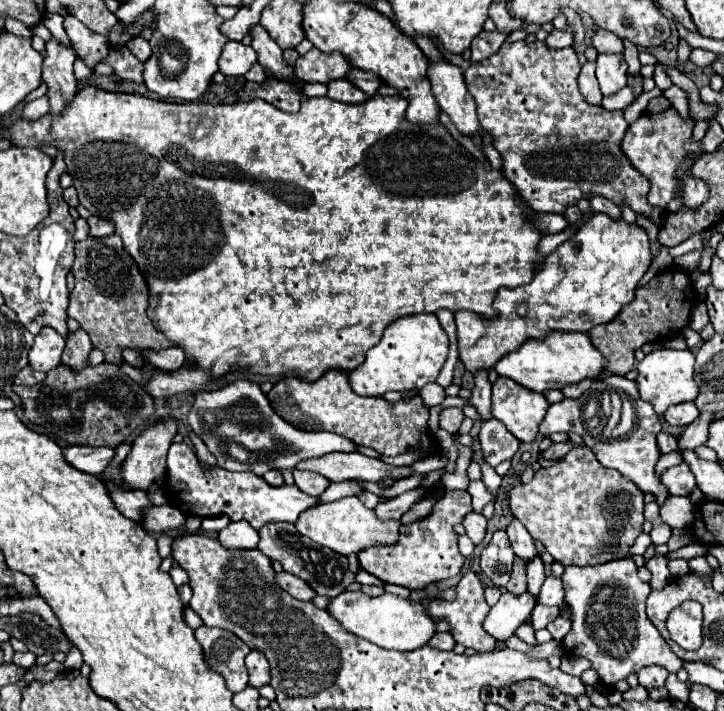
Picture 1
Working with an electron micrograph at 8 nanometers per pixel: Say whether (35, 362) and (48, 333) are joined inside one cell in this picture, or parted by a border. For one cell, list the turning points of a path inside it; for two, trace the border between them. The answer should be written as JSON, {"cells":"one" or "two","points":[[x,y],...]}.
{"cells":"one","points":[[46,348]]}

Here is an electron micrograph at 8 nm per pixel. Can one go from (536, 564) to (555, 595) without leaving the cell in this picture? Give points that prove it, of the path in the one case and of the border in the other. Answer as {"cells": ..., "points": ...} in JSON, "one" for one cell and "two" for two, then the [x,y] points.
{"cells":"two","points":[[539,603],[538,598],[541,592],[541,587],[547,577]]}

